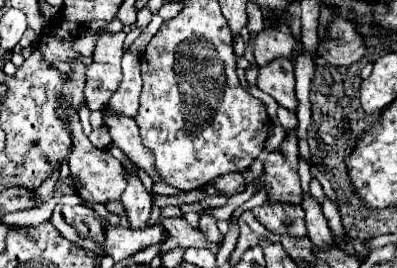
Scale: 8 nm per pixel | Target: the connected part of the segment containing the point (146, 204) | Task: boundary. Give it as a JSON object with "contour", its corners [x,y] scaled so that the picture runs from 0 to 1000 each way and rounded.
{"contour":[[[320,646],[320,675],[325,675],[325,690],[305,728],[305,757],[320,780],[325,854],[365,854],[370,825],[380,810],[385,735],[340,653]]]}

